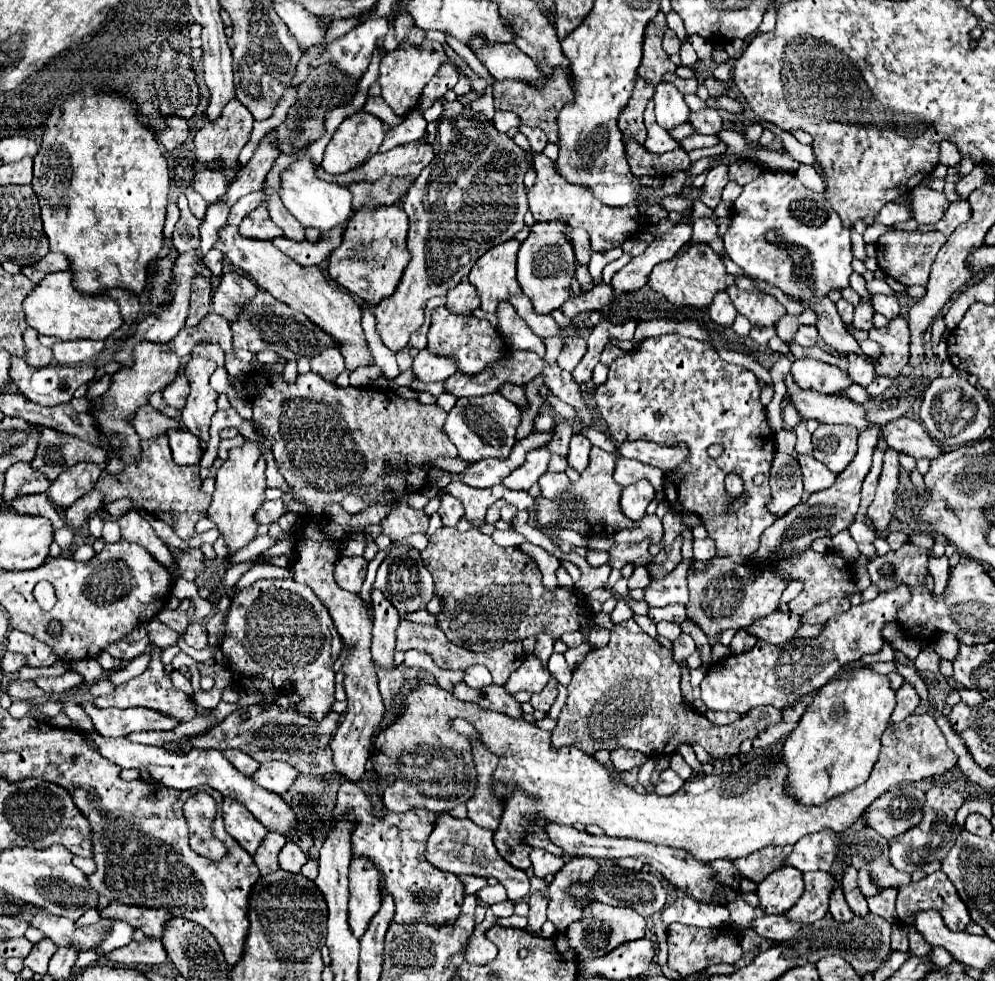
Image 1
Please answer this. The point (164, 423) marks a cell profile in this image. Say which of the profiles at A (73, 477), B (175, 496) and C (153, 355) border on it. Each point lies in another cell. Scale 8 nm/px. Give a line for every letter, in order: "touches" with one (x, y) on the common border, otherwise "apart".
A: apart
B: touches (153, 437)
C: touches (131, 423)

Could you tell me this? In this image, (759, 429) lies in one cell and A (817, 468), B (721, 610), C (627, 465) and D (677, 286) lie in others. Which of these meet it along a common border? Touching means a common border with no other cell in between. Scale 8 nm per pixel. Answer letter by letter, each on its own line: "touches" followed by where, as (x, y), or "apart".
A: apart
B: touches (752, 552)
C: touches (662, 481)
D: apart

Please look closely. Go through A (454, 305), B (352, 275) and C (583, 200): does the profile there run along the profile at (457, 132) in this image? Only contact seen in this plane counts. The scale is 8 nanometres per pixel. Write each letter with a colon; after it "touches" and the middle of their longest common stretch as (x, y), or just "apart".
A: touches (452, 288)
B: touches (407, 263)
C: touches (527, 199)

